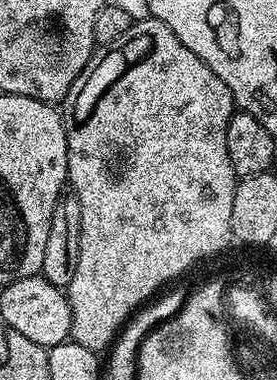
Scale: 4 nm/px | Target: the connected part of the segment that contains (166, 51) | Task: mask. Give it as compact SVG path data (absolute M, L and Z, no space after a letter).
M139 18L131 21L130 30L128 32L124 32L124 36L120 36L120 40L116 40L107 46L98 46L97 49L95 49L94 55L92 55L88 60L88 64L84 64L84 72L80 72L80 76L76 76L76 80L72 84L72 88L68 88L68 92L64 99L64 105L60 110L60 113L66 123L66 143L68 144L68 168L66 169L66 177L69 185L72 187L72 193L78 197L80 202L80 256L76 260L76 272L72 275L72 280L68 287L70 311L72 312L70 338L73 342L76 344L84 344L84 348L92 348L99 352L105 351L107 347L115 341L116 335L119 331L125 327L132 312L137 311L143 303L147 300L153 299L155 295L163 289L162 282L172 281L177 274L184 273L185 270L193 264L193 262L198 262L201 258L210 258L213 254L220 253L221 250L229 244L229 242L232 242L232 235L230 233L232 200L236 196L236 188L238 187L240 178L239 175L234 173L232 160L228 160L228 140L226 139L226 129L230 123L230 117L232 117L235 112L236 107L234 105L234 97L232 96L232 92L228 92L228 84L224 84L224 80L220 80L220 76L216 76L216 72L212 72L212 68L208 68L208 64L204 64L204 60L200 60L200 56L196 56L196 52L192 52L188 49L188 47L185 46L176 36L176 32L172 32L172 28L168 28L168 24L164 24L158 18Z

